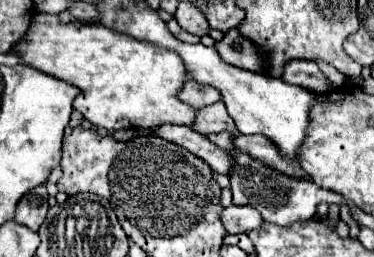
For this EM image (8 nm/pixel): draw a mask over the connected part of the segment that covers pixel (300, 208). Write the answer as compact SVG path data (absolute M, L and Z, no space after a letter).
M210 134L208 138L216 146L228 150L236 158L236 162L238 162L238 166L230 174L234 202L236 204L256 206L256 210L260 210L260 214L262 214L262 218L266 222L272 222L272 224L278 224L278 226L288 226L288 224L298 222L298 220L310 220L316 214L316 208L318 208L320 202L338 204L338 206L346 204L346 200L340 198L340 194L324 190L324 188L316 186L312 180L298 180L298 178L284 176L284 174L280 174L280 172L264 166L262 162L256 162L254 158L250 158L246 154L234 152L232 150L232 142L230 142L232 134Z

